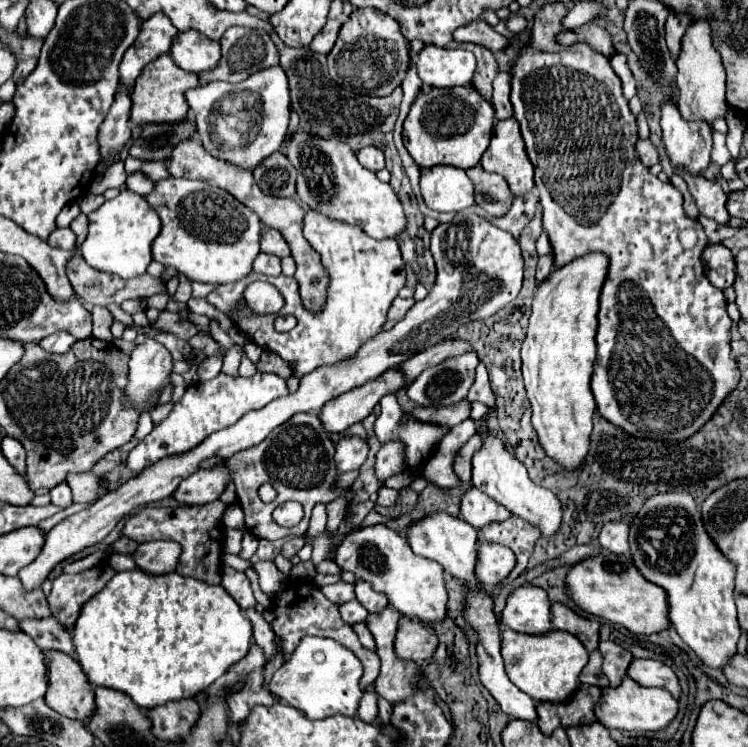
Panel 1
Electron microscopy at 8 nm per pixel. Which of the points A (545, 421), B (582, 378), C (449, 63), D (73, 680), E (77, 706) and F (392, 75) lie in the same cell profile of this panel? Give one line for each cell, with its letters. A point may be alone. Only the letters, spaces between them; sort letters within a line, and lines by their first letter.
A B
C
D E
F

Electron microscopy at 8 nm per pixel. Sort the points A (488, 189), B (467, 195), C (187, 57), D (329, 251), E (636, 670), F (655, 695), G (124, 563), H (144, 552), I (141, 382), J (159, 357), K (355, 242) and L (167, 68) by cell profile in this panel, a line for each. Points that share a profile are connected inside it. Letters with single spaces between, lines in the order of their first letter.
A
B
C
D K
E
F
G
H
I J
L

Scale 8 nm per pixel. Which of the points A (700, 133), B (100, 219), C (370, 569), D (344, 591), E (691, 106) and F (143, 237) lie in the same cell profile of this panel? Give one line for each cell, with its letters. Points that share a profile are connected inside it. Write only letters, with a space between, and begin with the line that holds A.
A
B F
C
D
E

